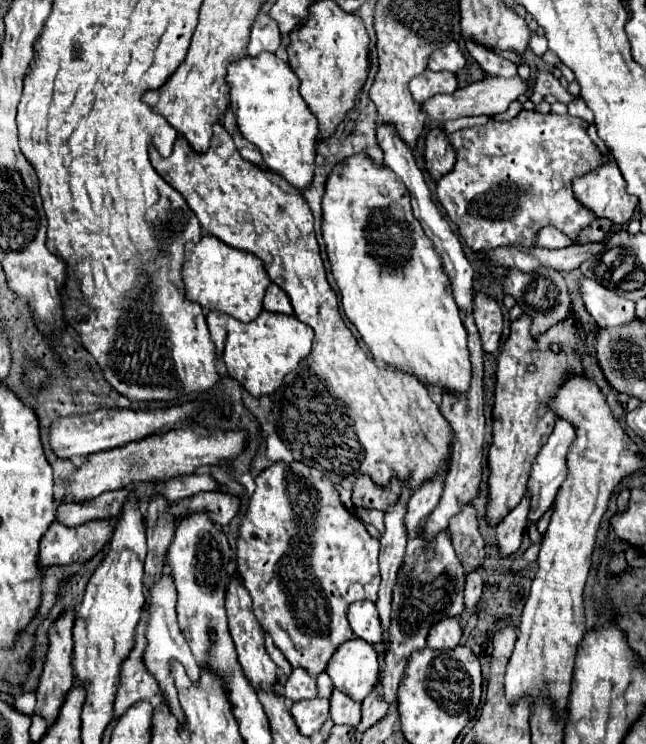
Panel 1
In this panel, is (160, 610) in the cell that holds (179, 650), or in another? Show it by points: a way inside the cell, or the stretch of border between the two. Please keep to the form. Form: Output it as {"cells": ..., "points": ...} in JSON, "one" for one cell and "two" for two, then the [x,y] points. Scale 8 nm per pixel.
{"cells":"one","points":[[166,643]]}

